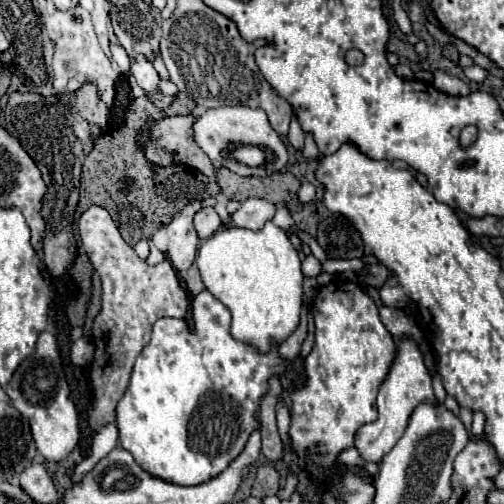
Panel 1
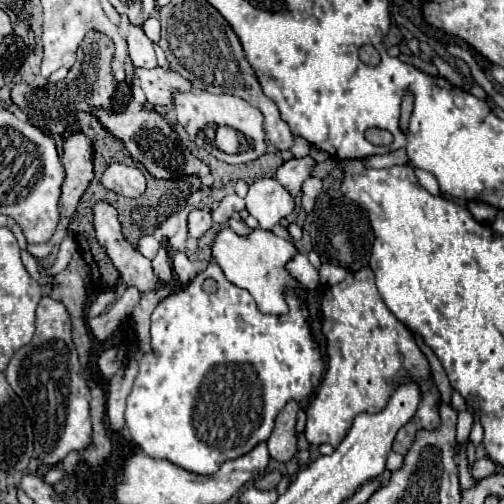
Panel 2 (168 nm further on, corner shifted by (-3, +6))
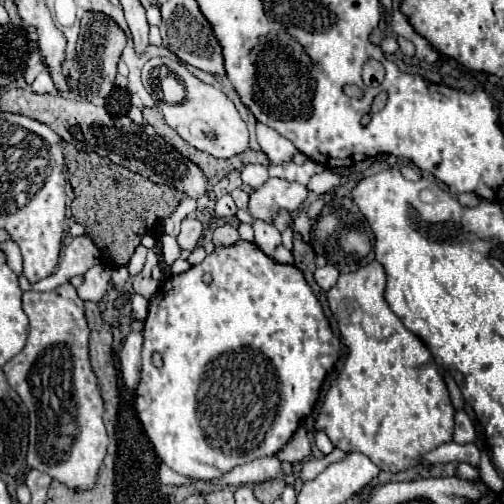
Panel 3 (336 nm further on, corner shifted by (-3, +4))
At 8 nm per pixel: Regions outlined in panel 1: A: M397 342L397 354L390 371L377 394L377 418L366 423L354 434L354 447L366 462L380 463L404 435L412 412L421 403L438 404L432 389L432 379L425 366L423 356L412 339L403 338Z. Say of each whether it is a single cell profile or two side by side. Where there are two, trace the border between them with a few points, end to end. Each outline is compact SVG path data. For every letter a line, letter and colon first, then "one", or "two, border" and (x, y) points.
A: one

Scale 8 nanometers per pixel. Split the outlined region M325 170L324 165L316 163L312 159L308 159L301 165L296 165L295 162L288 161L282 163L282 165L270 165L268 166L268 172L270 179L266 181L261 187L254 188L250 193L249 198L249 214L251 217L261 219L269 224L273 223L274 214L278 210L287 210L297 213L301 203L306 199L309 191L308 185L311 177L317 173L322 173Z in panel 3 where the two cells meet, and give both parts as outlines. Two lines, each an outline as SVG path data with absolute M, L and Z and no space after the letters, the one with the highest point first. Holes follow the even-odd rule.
M308 158L307 161L301 165L296 165L295 162L291 160L287 163L282 163L282 165L268 166L270 177L301 183L301 185L305 186L308 185L313 175L322 173L323 170L325 170L324 165Z
M270 177L266 183L250 193L249 214L255 220L261 219L271 224L278 210L297 213L309 192L309 188L301 183Z

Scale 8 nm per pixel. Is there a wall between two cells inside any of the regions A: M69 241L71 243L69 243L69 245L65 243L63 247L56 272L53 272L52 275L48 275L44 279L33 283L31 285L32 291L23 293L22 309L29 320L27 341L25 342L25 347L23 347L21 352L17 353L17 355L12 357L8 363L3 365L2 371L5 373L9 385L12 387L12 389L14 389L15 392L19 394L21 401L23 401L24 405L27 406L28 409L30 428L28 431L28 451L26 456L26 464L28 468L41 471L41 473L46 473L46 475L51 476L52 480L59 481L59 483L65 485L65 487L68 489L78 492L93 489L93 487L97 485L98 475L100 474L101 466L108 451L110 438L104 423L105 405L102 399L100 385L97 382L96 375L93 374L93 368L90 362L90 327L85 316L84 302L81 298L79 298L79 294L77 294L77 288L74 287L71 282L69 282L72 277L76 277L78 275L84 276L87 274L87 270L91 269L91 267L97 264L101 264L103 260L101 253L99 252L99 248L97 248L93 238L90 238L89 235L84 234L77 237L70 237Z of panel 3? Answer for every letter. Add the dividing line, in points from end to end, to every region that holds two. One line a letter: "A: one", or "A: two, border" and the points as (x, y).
A: two, border (68, 282), (63, 282), (47, 291), (31, 291)

